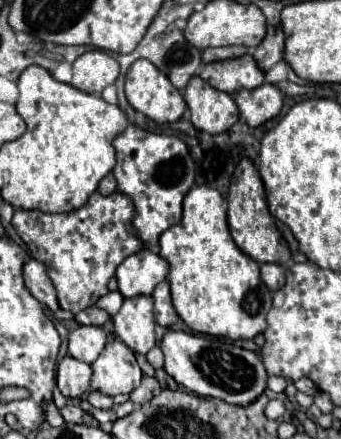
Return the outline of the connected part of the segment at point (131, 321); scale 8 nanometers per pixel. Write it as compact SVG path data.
M139 295L123 301L121 311L113 317L115 335L135 353L147 355L155 347L155 315L153 299Z

